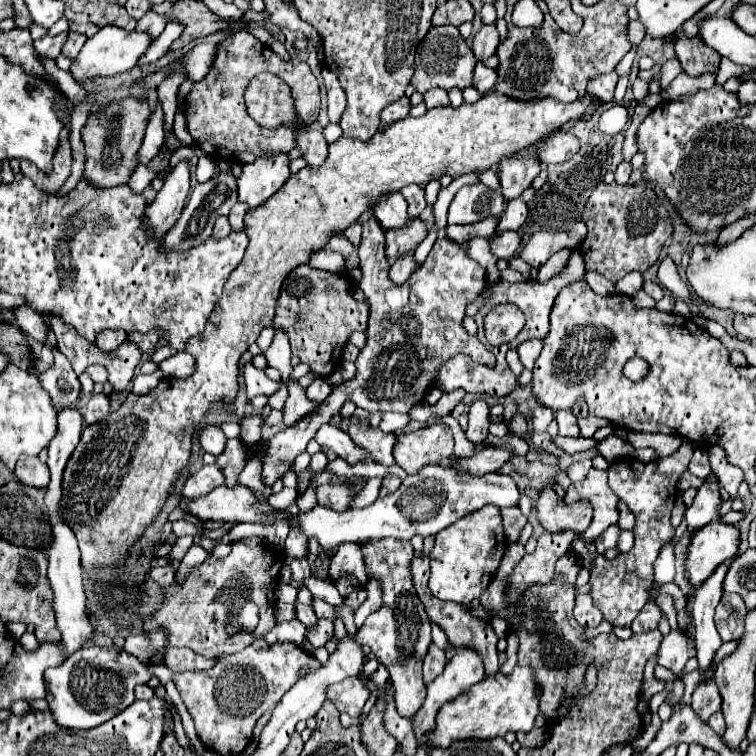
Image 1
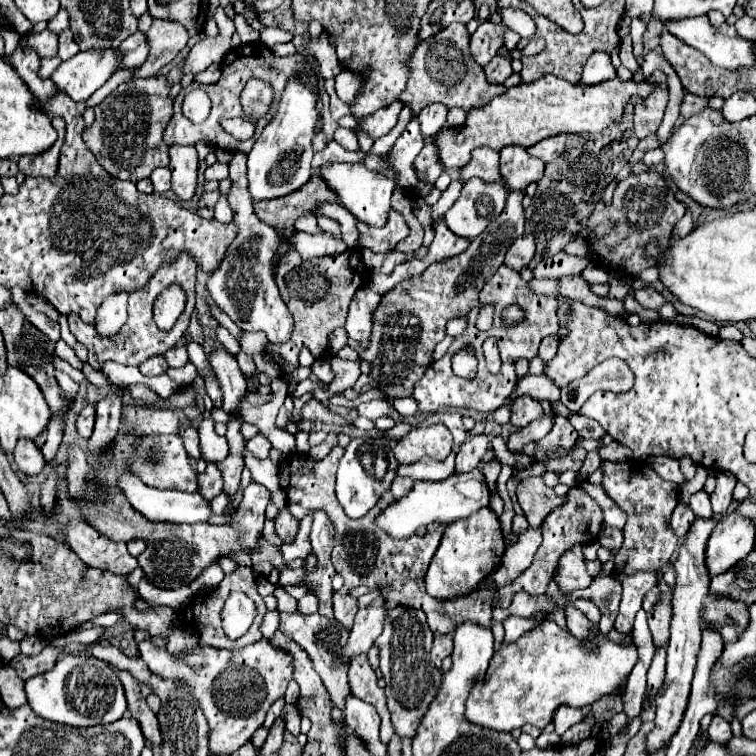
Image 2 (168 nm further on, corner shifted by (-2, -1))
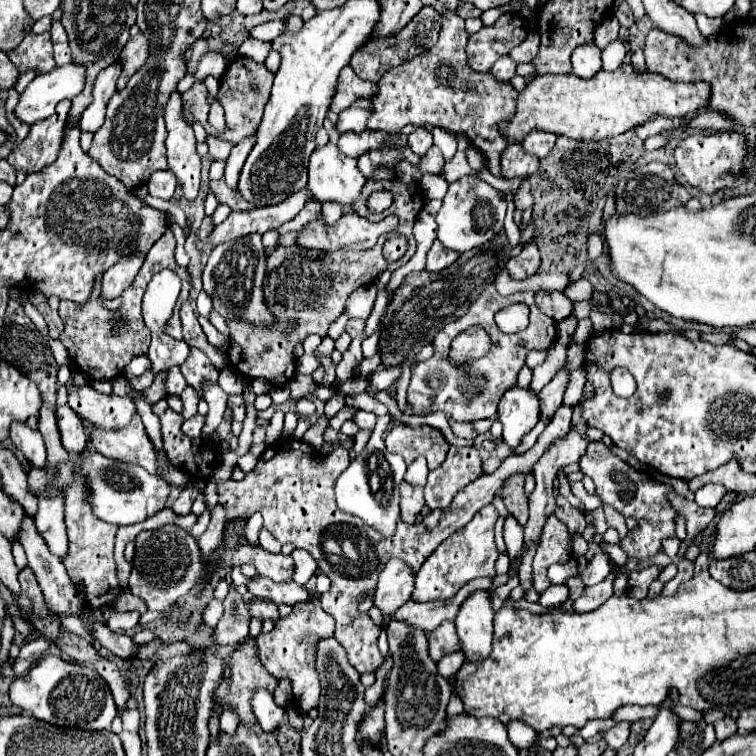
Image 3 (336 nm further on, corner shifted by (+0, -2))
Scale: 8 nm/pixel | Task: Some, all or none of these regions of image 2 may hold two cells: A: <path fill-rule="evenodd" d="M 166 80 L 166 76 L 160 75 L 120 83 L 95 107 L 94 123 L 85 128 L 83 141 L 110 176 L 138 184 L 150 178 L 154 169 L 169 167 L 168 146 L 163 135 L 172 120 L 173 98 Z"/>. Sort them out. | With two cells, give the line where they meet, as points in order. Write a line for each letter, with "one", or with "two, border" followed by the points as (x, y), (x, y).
A: one

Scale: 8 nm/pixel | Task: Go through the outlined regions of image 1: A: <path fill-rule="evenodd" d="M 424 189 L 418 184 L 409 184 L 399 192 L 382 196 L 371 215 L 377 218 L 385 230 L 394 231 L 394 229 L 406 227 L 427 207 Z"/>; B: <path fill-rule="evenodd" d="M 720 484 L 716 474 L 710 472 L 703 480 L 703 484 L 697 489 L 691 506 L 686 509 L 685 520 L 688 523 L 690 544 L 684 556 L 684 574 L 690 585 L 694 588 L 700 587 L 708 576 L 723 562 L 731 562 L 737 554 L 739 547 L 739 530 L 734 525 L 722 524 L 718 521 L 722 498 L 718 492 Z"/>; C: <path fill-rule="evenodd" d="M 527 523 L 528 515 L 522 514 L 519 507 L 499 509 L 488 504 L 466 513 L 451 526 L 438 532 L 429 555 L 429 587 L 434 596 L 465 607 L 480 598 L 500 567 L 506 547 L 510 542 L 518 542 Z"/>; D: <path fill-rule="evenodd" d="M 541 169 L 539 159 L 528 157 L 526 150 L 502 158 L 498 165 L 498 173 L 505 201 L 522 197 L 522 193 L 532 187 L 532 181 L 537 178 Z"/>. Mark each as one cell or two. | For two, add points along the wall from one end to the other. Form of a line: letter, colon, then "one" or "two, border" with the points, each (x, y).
A: two, border (400, 191), (407, 202), (408, 211), (414, 217)
B: two, border (717, 521), (709, 521), (690, 534)
C: two, border (501, 509), (500, 517), (503, 534), (509, 542)
D: one

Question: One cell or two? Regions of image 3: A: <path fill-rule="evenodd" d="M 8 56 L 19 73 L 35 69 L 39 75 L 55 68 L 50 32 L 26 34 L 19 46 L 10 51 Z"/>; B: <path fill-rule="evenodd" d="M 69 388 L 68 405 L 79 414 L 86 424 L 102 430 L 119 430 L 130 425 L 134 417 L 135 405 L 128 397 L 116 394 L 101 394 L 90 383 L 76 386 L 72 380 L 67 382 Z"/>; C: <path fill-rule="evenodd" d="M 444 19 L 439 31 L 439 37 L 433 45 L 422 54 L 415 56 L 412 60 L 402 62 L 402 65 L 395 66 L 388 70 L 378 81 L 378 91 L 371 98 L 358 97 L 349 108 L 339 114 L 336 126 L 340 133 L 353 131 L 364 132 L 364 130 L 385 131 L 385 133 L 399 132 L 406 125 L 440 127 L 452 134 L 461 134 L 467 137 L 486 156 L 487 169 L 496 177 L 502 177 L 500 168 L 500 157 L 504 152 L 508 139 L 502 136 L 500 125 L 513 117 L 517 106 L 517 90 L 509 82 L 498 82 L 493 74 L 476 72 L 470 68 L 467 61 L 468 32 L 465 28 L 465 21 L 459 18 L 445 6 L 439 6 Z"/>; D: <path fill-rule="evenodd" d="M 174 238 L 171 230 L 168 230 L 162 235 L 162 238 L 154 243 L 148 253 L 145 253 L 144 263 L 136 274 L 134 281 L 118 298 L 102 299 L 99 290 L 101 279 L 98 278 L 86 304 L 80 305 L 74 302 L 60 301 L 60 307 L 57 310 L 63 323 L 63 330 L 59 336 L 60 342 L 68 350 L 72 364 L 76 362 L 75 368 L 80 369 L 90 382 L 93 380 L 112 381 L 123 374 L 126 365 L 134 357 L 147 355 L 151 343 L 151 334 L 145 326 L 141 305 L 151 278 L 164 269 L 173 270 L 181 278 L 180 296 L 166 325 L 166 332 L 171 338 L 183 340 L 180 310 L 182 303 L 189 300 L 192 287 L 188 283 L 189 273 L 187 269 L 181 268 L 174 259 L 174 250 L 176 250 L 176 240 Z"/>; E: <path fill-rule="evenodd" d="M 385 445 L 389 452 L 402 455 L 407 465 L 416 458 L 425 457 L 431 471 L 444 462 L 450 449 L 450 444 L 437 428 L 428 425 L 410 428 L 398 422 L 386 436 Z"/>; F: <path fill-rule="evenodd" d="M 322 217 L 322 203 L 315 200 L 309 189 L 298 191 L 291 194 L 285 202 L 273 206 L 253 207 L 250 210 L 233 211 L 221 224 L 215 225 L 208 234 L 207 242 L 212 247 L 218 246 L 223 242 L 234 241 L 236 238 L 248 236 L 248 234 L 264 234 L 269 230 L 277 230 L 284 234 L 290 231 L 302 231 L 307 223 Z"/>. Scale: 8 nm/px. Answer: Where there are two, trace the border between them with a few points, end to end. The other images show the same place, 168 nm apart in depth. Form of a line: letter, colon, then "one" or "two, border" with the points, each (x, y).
A: one
B: one
C: two, border (371, 99), (370, 102), (373, 109), (366, 121), (366, 125), (369, 128)
D: one
E: one
F: two, border (312, 197), (304, 203), (292, 219), (276, 229)

